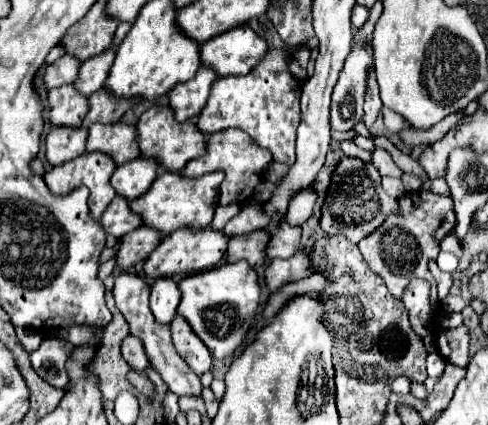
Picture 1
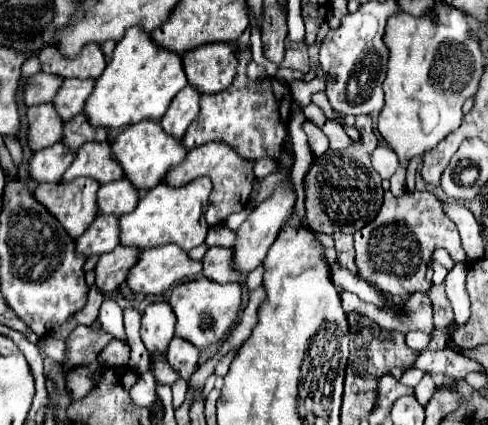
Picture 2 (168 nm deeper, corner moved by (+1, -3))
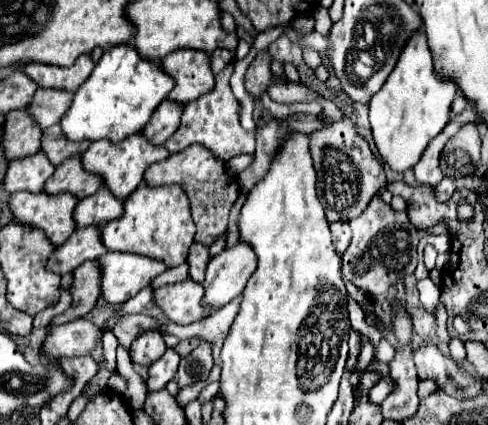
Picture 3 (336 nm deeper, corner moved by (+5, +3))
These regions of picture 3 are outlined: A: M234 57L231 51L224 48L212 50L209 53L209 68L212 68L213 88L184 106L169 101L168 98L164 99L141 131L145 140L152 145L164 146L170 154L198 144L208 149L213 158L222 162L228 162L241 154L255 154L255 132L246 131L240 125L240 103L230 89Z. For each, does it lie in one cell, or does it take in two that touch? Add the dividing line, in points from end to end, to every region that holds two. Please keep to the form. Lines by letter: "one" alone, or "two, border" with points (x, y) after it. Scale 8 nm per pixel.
A: two, border (183, 106), (178, 126), (163, 145)

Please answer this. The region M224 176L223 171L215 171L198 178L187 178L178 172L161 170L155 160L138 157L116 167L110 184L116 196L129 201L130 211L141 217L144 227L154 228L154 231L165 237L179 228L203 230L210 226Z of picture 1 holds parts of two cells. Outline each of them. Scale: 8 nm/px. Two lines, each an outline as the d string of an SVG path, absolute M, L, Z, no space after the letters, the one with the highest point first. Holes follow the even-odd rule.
M138 157L116 167L111 175L110 184L115 189L116 196L133 201L149 190L159 170L161 168L157 161Z
M159 170L149 190L135 200L129 201L130 211L141 217L144 227L154 228L162 237L172 235L179 228L203 230L208 228L213 220L218 190L224 176L223 171L215 171L198 178L187 178L178 172Z

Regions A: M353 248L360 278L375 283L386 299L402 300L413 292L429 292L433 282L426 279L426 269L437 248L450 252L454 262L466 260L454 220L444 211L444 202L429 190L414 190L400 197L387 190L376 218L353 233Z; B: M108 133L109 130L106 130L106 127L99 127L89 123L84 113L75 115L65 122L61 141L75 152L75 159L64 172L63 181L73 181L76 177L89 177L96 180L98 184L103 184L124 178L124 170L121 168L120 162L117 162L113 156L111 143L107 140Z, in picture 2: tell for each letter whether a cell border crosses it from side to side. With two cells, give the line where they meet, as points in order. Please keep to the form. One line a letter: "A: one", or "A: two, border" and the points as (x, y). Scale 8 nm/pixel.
A: one
B: two, border (107, 140), (87, 140), (74, 151)

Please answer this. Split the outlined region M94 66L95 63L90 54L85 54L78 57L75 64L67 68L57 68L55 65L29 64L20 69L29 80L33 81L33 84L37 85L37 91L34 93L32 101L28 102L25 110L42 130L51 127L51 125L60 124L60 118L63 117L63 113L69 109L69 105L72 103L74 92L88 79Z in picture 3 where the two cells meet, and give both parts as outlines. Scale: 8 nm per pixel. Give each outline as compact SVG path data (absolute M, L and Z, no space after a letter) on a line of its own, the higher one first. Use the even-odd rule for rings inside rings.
M90 54L78 57L74 65L67 68L57 68L55 65L29 64L21 68L33 84L40 89L59 89L61 92L74 94L80 85L88 79L95 63Z
M37 88L25 110L42 130L47 129L51 125L60 124L60 118L63 117L65 110L69 109L72 98L73 94L70 92Z

